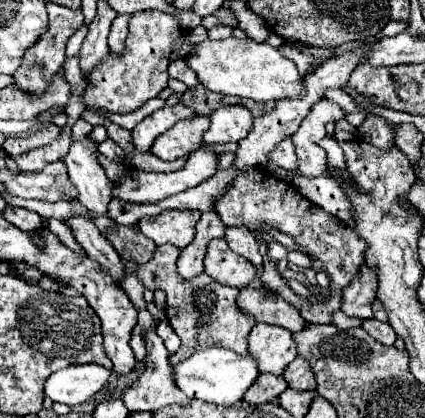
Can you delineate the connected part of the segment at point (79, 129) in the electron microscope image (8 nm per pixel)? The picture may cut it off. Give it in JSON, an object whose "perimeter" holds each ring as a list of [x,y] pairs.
{"perimeter":[[[78,119],[74,123],[74,127],[72,127],[72,141],[78,141],[80,137],[86,137],[88,131],[92,131],[92,125],[88,121],[84,121],[84,119]]]}

